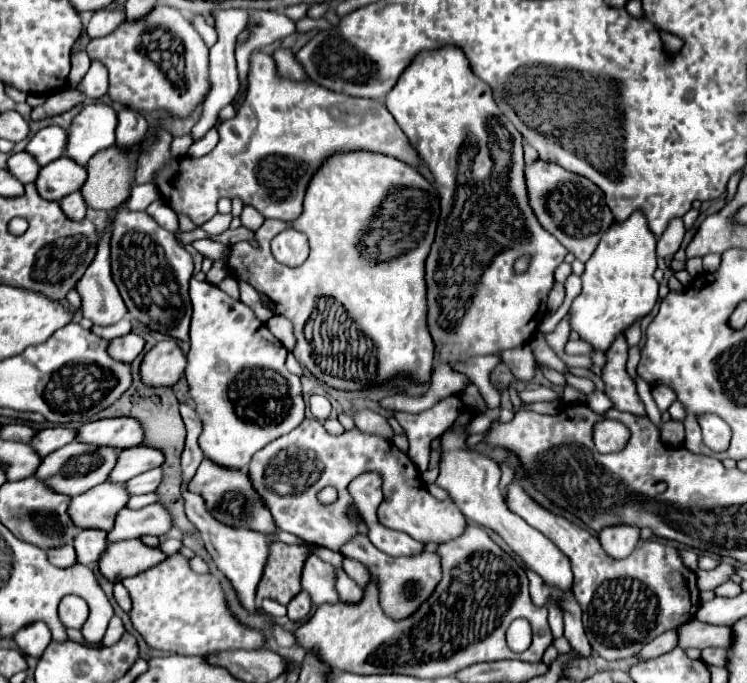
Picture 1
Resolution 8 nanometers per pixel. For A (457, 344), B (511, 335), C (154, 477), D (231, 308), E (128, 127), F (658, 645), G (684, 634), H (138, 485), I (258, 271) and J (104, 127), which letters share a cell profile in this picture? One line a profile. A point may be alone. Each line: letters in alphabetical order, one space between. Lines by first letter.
A B
C H
D
E
F
G
I
J

